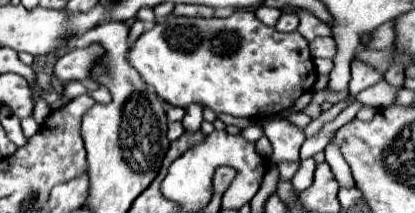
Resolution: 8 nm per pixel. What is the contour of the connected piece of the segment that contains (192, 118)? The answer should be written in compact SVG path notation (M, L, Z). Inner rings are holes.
M198 105L186 107L186 115L182 119L184 131L198 131L200 129L200 123L202 123L202 109Z

